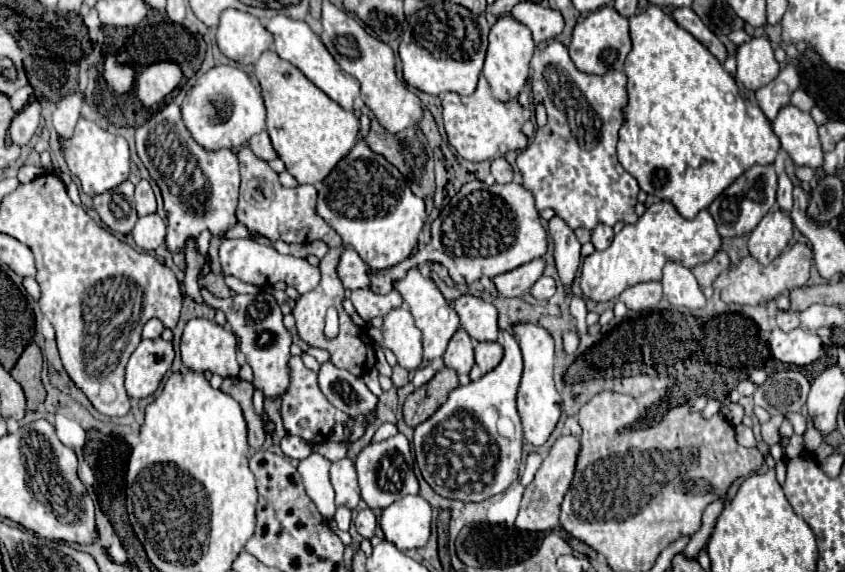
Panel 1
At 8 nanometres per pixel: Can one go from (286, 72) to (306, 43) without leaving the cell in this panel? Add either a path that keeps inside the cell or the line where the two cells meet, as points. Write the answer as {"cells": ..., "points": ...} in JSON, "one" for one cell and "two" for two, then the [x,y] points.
{"cells":"two","points":[[272,49],[284,61],[289,61],[294,67],[300,69],[318,89],[324,91],[340,107],[348,111],[355,111]]}

